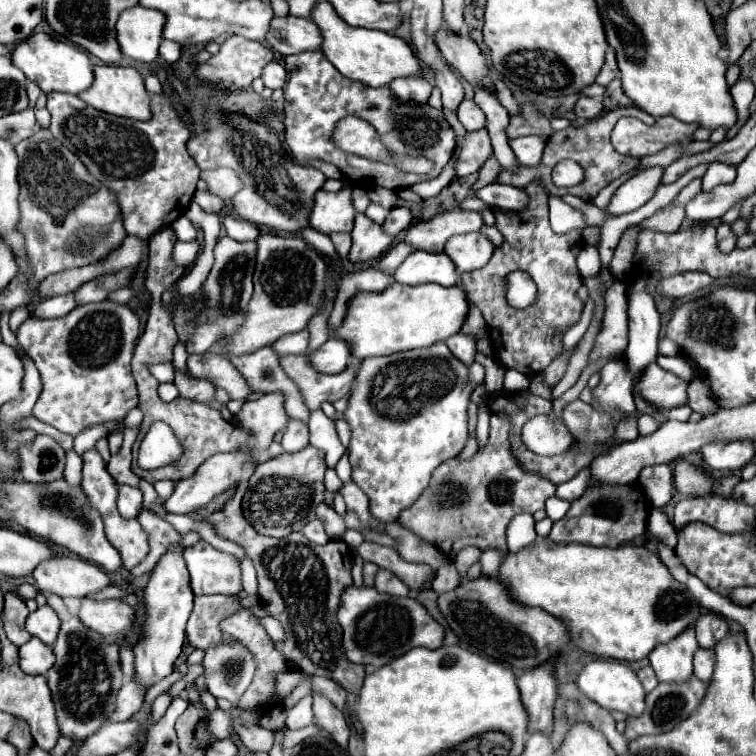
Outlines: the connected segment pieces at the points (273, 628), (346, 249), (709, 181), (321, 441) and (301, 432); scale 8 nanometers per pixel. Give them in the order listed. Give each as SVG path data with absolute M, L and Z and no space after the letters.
M264 617L264 619L260 619L260 623L266 627L266 633L270 635L270 639L272 639L274 643L286 641L286 631L284 631L284 627L280 625L278 619L274 619L274 617Z
M332 233L330 239L332 239L336 251L340 253L340 257L346 259L348 253L350 253L350 247L352 247L352 237L350 237L350 233Z
M710 163L708 171L702 177L702 191L710 191L720 183L732 183L736 177L736 167L724 163Z
M320 409L316 413L310 413L310 445L324 451L326 455L326 465L336 467L340 457L344 455L344 445L338 439L336 425L332 419L328 419Z
M290 419L282 437L282 447L288 453L296 453L308 445L308 427L302 421Z

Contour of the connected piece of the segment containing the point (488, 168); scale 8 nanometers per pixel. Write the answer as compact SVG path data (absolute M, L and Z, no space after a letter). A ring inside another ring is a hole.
M490 157L490 159L484 163L484 167L480 169L480 173L478 173L478 181L476 181L476 183L472 185L472 189L470 189L470 197L476 197L478 189L482 189L482 187L494 183L500 171L502 171L502 167L500 167L500 163L496 161L496 157Z

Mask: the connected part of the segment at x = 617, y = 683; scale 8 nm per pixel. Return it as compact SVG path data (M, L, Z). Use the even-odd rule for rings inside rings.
M592 661L588 663L582 673L576 679L578 689L592 699L594 703L598 703L604 709L614 709L614 711L622 711L628 717L640 717L644 713L644 687L638 679L638 675L620 661Z

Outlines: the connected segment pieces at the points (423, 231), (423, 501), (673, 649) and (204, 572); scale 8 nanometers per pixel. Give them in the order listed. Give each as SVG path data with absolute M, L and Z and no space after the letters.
M452 209L452 211L436 215L430 221L418 221L416 225L412 225L412 229L406 231L404 241L412 245L414 249L440 253L444 251L442 245L446 245L450 237L478 231L482 225L484 225L484 217L480 213Z
M500 413L490 417L488 445L480 449L472 461L446 461L440 465L432 475L428 489L412 507L400 513L398 523L426 539L450 559L466 545L476 545L482 551L486 547L500 547L506 551L504 533L508 521L518 513L536 513L538 509L544 509L546 499L556 493L556 487L544 475L522 469L510 451L508 431L508 417L502 417Z
M686 629L668 645L658 645L648 659L660 683L686 683L692 677L692 657L696 651L694 629Z
M204 539L184 551L194 595L238 595L242 591L242 569L234 555L214 549Z

